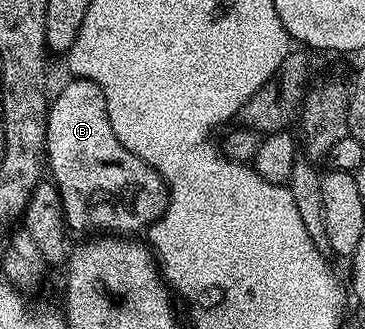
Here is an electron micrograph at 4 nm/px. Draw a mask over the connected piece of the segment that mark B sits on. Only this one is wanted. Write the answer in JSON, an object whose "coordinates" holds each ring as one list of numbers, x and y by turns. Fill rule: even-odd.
{"coordinates":[[70,78,70,81,59,90,58,93,53,93,50,100,50,113,48,114,48,126,46,127,46,162,48,172,52,175,52,181,55,187,58,188,59,196,62,199,62,210,66,218,67,229,71,233,74,232,102,232,98,234,109,234,114,238,129,237,129,232,138,232,149,229,154,221,159,220,162,212,166,208,168,193,166,191,166,183,162,181,162,175,158,173,152,166,145,164,140,158,136,158,136,154,132,154,132,150,128,150,124,146,120,146,120,142,116,138,116,133,112,131,112,122,108,122,108,106,104,94,100,90,100,86,96,86,96,82,84,80,81,78]]}

